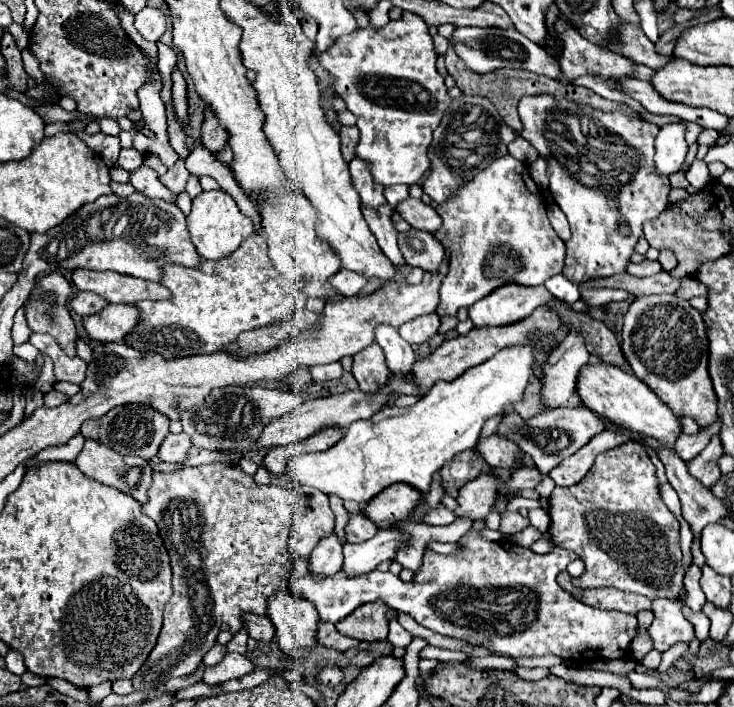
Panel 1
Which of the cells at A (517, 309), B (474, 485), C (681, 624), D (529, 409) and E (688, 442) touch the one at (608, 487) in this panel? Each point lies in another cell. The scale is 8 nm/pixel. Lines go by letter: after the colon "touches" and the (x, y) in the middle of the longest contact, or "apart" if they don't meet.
A: apart
B: apart
C: touches (665, 598)
D: apart
E: apart

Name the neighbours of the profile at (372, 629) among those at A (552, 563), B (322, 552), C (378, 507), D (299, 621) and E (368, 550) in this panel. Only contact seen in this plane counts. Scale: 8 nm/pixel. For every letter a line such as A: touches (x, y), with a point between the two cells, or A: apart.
A: touches (362, 605)
B: apart
C: apart
D: apart
E: apart

